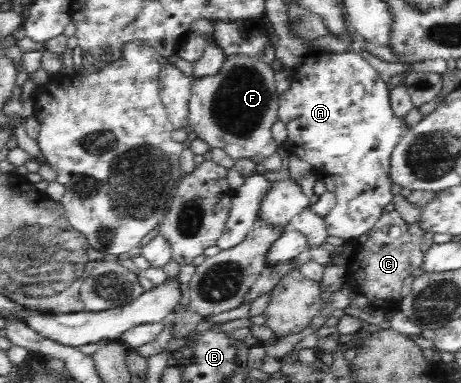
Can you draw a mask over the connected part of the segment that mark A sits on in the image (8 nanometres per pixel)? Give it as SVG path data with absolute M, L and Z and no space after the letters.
M315 51L307 57L305 65L295 69L291 88L281 96L282 104L278 107L278 120L286 125L288 132L283 149L311 166L311 171L321 177L331 175L336 181L336 206L325 217L326 230L329 235L353 244L370 231L393 197L390 156L406 129L403 120L391 112L389 99L388 86L359 54Z

